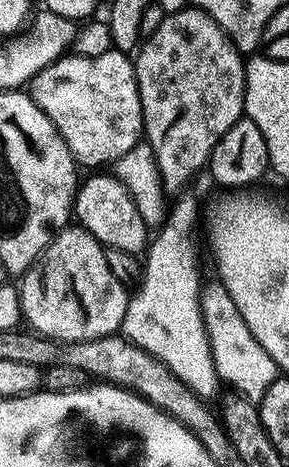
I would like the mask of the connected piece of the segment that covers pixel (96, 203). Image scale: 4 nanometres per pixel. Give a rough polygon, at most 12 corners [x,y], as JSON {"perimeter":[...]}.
{"perimeter":[[112,173],[77,188],[75,219],[101,242],[140,256],[146,225]]}

